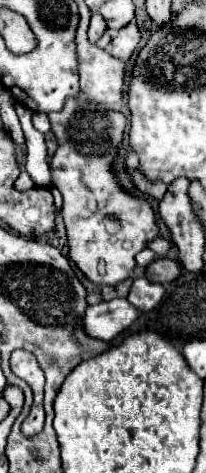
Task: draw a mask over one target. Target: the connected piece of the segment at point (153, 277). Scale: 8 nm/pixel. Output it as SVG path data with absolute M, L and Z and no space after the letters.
M161 257L157 261L153 261L151 265L147 265L145 269L145 277L151 283L171 283L181 275L181 265L173 259Z

